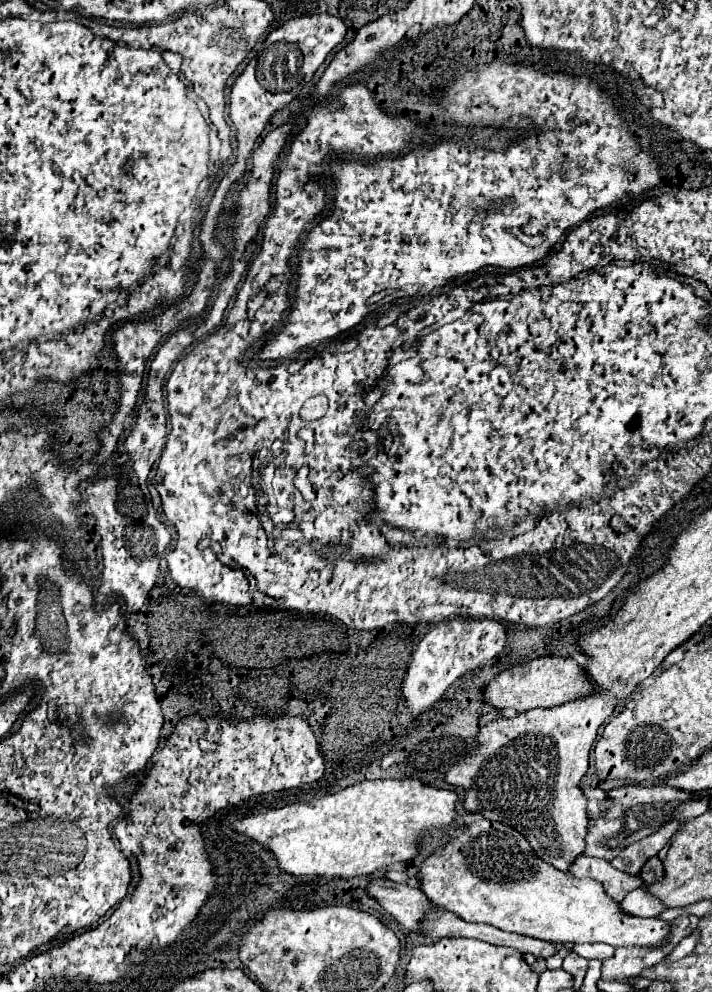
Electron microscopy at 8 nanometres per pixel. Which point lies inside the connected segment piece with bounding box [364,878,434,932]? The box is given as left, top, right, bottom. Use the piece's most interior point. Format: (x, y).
(408, 905)

